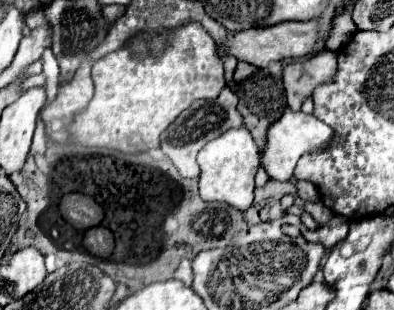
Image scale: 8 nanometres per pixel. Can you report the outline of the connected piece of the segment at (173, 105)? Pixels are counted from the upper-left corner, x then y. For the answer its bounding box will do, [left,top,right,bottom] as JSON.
[68,23,224,153]

